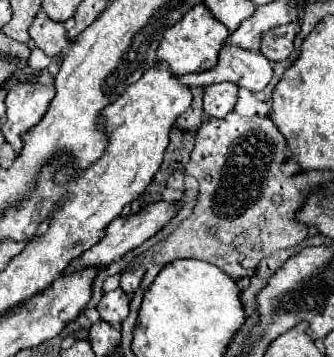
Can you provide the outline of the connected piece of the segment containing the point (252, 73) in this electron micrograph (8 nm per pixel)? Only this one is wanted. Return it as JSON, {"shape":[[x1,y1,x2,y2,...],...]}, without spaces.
{"shape":[[225,45,219,51,219,61,215,67,203,73,181,75,181,85,211,85,221,81,231,81,237,87,245,87,249,91,263,91,265,85,271,81,273,69,271,61,263,57,259,51,239,49,237,45]]}

